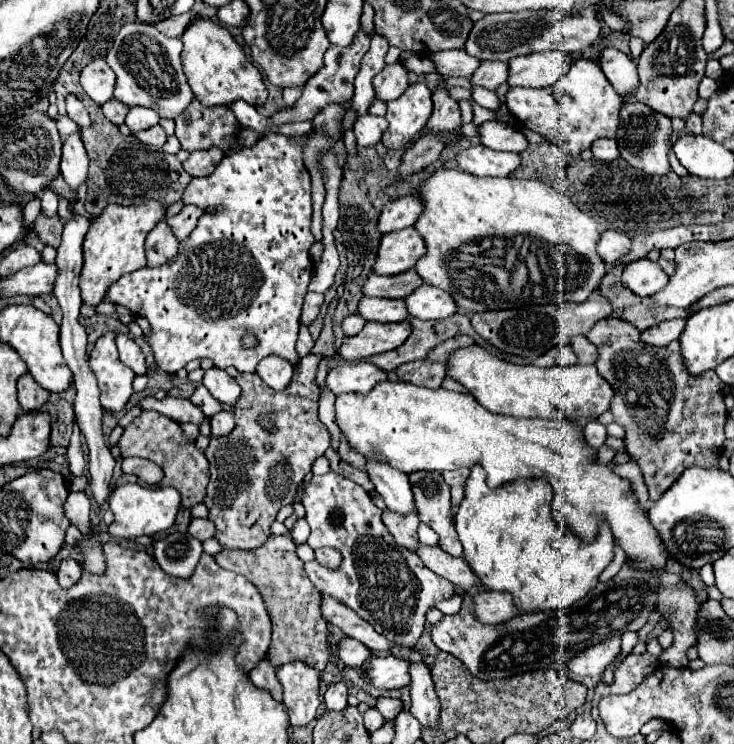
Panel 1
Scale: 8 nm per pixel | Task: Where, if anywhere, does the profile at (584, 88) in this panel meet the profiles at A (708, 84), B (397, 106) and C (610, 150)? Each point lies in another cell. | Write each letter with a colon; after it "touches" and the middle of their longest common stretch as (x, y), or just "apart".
A: apart
B: apart
C: touches (601, 137)

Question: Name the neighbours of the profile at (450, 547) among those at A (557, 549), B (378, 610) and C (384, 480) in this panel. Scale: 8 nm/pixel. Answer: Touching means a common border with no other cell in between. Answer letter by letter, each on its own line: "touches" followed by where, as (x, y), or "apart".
A: touches (456, 534)
B: apart
C: touches (412, 492)

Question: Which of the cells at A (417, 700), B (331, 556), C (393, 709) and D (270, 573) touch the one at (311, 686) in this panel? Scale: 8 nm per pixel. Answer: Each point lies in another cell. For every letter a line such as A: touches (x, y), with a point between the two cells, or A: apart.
A: apart
B: apart
C: apart
D: touches (302, 663)

